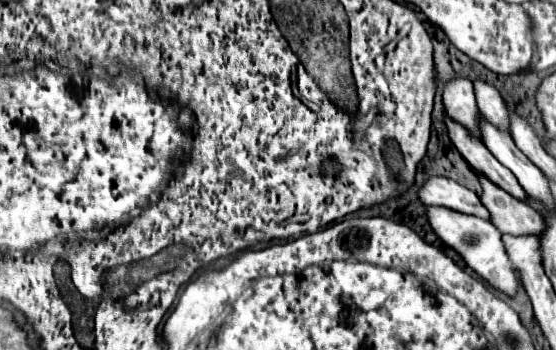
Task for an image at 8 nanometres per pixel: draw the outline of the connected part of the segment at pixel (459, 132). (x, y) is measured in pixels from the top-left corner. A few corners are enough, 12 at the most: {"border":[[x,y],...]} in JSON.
{"border":[[445,117],[451,143],[471,167],[523,201],[525,191],[481,139]]}

